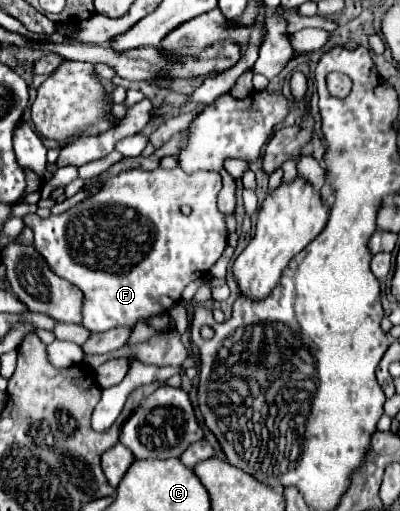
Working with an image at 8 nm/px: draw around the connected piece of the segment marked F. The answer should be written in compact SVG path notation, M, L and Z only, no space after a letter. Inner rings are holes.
M182 168L124 172L110 178L100 192L82 200L68 212L50 216L48 220L38 214L26 214L24 224L34 232L34 246L44 256L48 266L82 290L82 326L92 332L104 332L114 326L134 326L142 318L168 312L180 300L180 294L188 282L208 274L210 266L220 258L226 246L224 216L216 208L220 188L222 180L216 172L186 174ZM182 204L192 206L190 216L180 212Z

